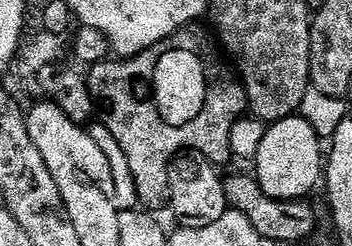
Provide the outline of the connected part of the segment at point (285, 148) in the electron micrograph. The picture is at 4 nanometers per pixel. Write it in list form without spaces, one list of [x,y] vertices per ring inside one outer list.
[[[302,117],[278,119],[264,130],[261,149],[253,161],[253,167],[254,178],[259,180],[266,195],[274,199],[303,201],[318,183],[320,186],[324,178],[325,147],[309,121]]]

